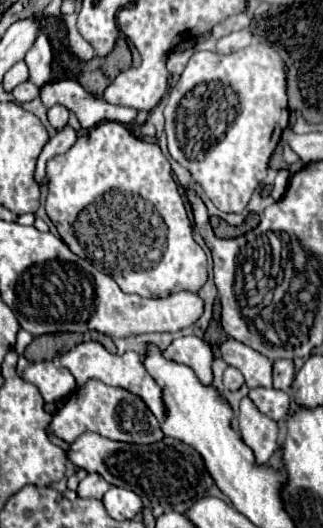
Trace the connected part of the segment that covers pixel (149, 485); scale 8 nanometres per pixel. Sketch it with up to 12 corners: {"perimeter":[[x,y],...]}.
{"perimeter":[[85,433],[67,459],[165,509],[215,485],[191,445]]}

